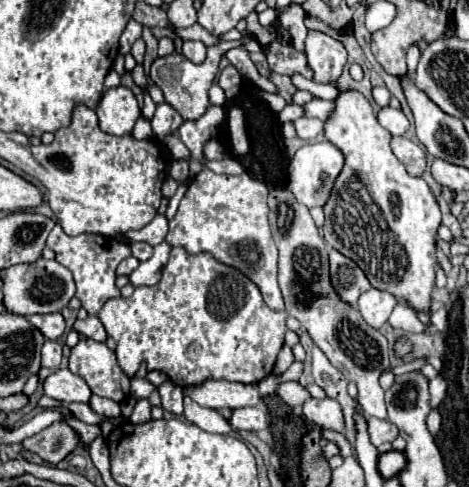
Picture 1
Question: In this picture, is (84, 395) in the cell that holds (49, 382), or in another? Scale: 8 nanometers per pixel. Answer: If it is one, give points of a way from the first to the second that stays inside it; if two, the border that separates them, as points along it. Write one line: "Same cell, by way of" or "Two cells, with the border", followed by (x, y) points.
Same cell, by way of (68, 388)

